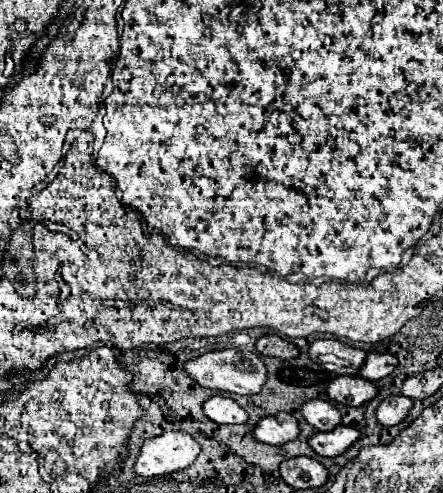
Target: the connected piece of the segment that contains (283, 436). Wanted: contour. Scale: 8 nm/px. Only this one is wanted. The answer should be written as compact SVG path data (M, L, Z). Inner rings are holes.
M280 412L276 416L262 418L258 422L256 430L252 432L252 436L256 440L260 440L264 444L276 444L276 446L282 446L282 444L296 440L298 434L300 434L298 420L288 412Z

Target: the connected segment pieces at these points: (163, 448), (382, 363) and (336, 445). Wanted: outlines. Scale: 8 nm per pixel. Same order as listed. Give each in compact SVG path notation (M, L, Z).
M164 432L144 442L134 470L140 476L168 476L186 470L200 454L200 444L188 432Z
M370 352L366 362L364 362L364 368L360 368L360 376L370 380L370 382L378 382L380 378L388 376L396 366L398 366L398 358L396 356Z
M340 426L336 428L336 432L316 432L308 442L320 456L334 458L344 454L358 438L360 438L360 432L356 428Z

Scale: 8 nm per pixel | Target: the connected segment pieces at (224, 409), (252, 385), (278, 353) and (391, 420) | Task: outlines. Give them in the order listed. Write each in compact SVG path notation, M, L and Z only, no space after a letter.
M212 396L204 404L204 414L216 424L246 424L248 414L228 396Z
M214 350L208 352L200 358L192 358L184 364L186 372L204 388L214 388L214 390L222 390L222 392L234 392L240 396L252 396L258 394L262 390L262 386L266 384L266 366L260 360L260 356L252 354L252 352L240 352L240 350Z
M266 334L260 336L256 342L256 348L262 356L274 356L274 358L282 358L282 360L290 360L290 358L298 358L300 350L294 342L276 336L276 334Z
M390 396L390 398L386 398L386 400L378 406L378 410L376 410L378 422L380 422L382 426L386 426L386 428L400 424L400 422L408 416L412 404L414 404L414 402L412 402L410 398L406 398L406 396Z

